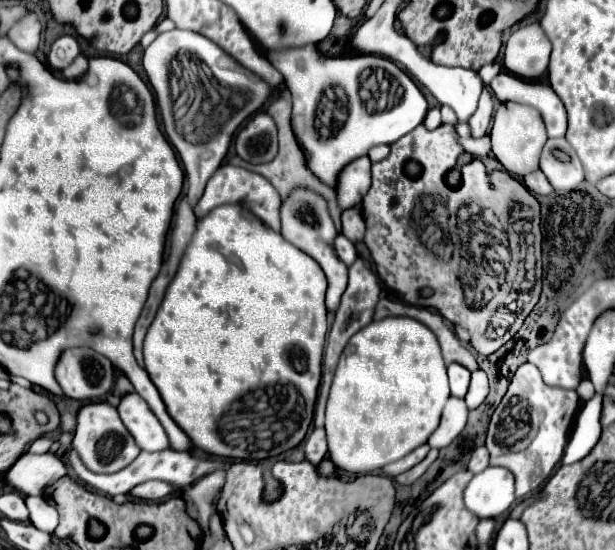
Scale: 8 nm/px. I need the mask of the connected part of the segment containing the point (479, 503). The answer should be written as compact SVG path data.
M487 467L469 481L463 499L465 507L479 519L491 519L505 513L515 501L513 473L503 467Z

